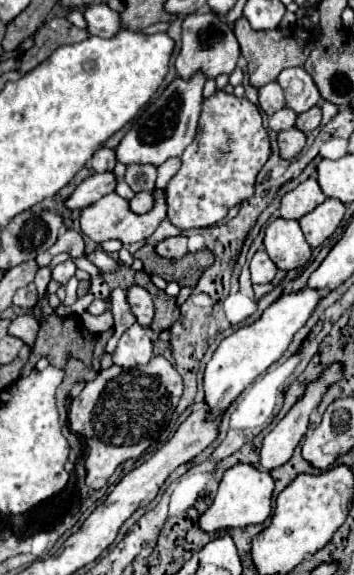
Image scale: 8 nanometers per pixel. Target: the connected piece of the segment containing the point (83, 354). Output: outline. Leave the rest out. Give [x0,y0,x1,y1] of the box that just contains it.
[21,314,95,376]

